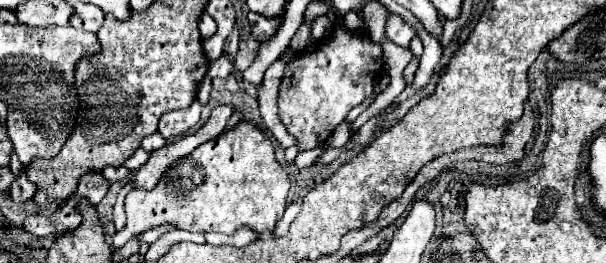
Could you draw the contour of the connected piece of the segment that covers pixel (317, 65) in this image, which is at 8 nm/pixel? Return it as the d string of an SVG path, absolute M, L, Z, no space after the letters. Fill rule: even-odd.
M334 26L332 40L320 42L316 52L298 52L286 64L278 94L278 116L286 130L298 140L298 150L312 150L324 144L346 114L372 96L376 78L384 72L382 46L372 42L362 30L352 32Z

